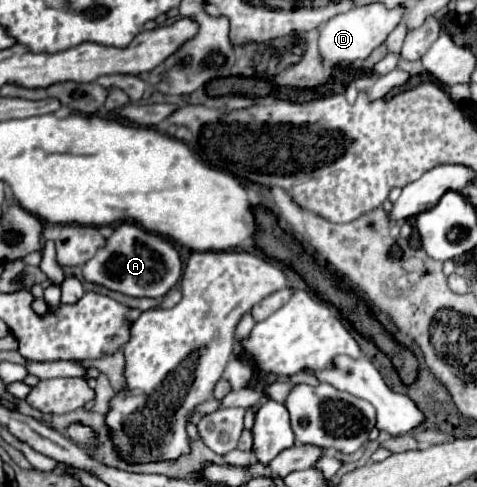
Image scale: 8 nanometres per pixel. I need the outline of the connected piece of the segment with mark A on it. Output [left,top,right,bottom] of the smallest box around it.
[83,223,181,297]

